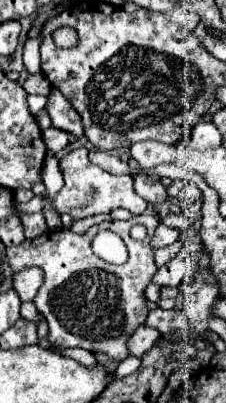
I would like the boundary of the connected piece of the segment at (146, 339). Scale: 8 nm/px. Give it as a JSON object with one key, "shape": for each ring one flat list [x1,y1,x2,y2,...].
{"shape":[[146,325,140,327,140,329,132,335,132,339,128,341,130,355,142,357,146,351,152,349,152,345,158,341,158,337,160,337,160,331,152,329,152,327,146,327]]}

